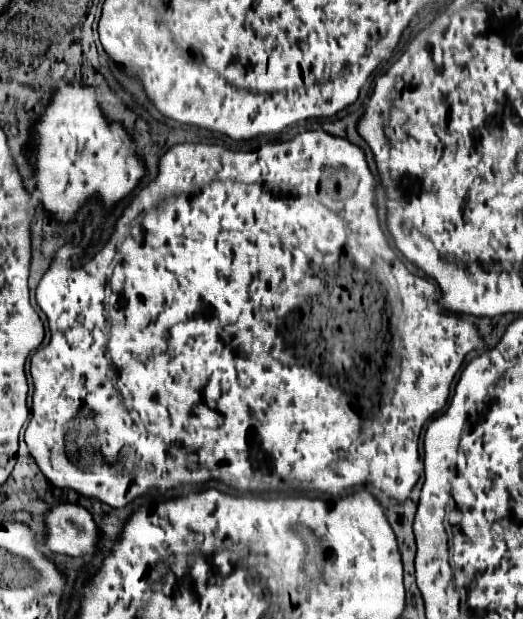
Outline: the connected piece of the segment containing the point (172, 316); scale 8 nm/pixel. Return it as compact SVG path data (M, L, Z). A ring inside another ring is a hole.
M306 131L302 135L296 135L292 141L277 141L267 142L256 151L232 151L223 145L219 144L208 144L208 143L180 143L180 145L172 145L158 161L158 175L156 179L152 179L144 189L140 189L132 201L124 207L120 219L116 221L116 227L114 227L114 233L112 237L108 239L106 245L102 245L100 249L92 251L92 253L84 253L82 247L78 247L76 243L82 239L82 231L76 233L74 241L72 243L66 243L64 247L60 247L50 263L50 269L44 273L44 277L40 279L38 287L36 287L36 301L38 301L38 307L46 313L48 317L48 327L50 327L50 333L52 333L52 339L46 347L40 347L34 355L32 355L32 365L30 365L30 373L32 373L32 381L34 381L34 405L32 405L32 419L26 427L26 445L30 449L30 455L34 457L34 461L38 463L40 471L44 473L44 477L54 485L54 487L60 487L60 489L74 489L76 493L84 495L84 497L96 497L100 499L102 503L110 505L110 507L116 507L116 509L122 509L126 507L128 503L132 503L136 497L140 495L146 495L150 489L156 489L156 491L168 491L168 489L176 489L180 485L204 485L208 481L220 481L236 491L246 491L246 493L258 493L262 492L278 492L288 491L288 494L300 494L300 493L318 493L325 498L335 498L343 495L350 495L351 489L356 486L376 485L390 501L396 501L396 503L404 503L408 497L410 497L410 491L414 489L416 481L420 479L420 473L422 473L422 463L420 463L420 455L418 455L418 437L420 437L420 431L424 427L426 421L430 421L430 417L434 417L438 411L444 409L446 401L448 401L448 395L450 395L450 383L454 379L454 375L458 373L464 357L476 349L476 347L484 347L484 337L480 333L480 329L466 321L462 315L456 315L456 313L442 313L444 307L440 305L440 299L438 299L438 293L434 289L434 283L432 279L422 279L414 273L410 273L404 263L394 263L392 261L392 267L388 267L388 259L394 259L394 251L392 247L388 245L388 239L380 227L380 219L378 219L378 209L374 205L376 201L376 179L372 175L372 171L368 169L368 163L366 163L366 155L364 151L350 143L348 139L342 139L342 137L336 137L336 135L330 135L326 131ZM388 269L392 273L392 279L398 283L398 299L402 301L402 315L398 319L398 331L400 331L400 337L402 337L402 367L398 371L398 383L394 385L394 391L390 395L390 389L386 387L384 383L384 375L386 371L378 371L378 363L374 363L374 359L370 359L370 351L368 347L362 345L362 339L364 339L364 333L370 333L370 325L378 325L378 317L380 317L380 309L378 309L378 303L382 303L382 289L384 289L384 277L388 277ZM328 273L330 273L330 307L328 307Z

